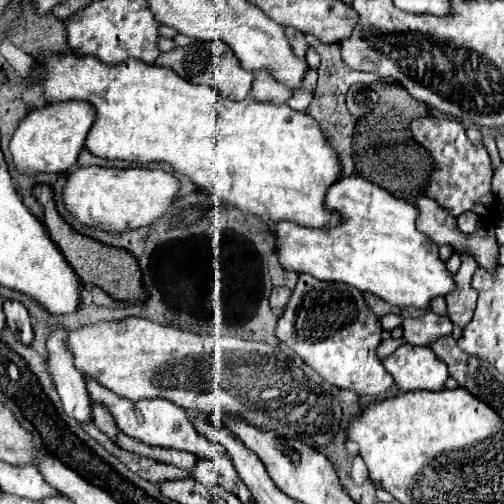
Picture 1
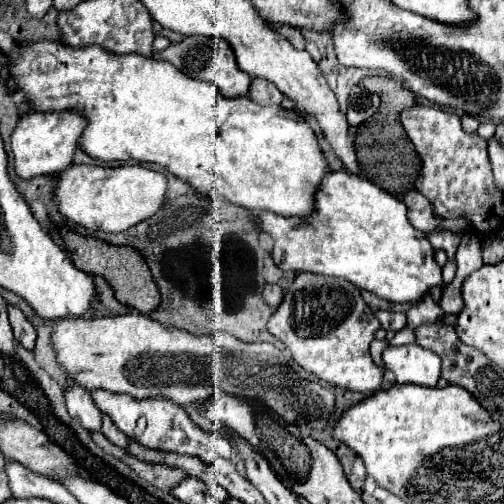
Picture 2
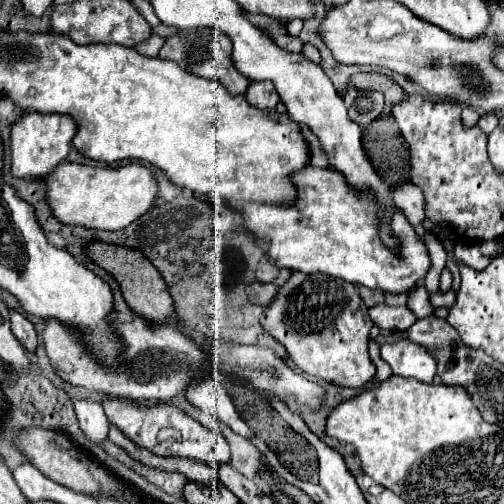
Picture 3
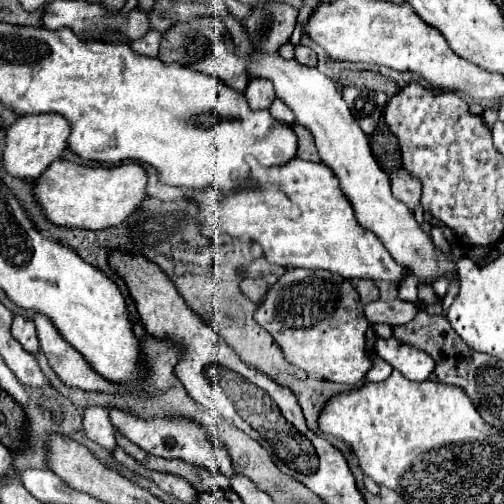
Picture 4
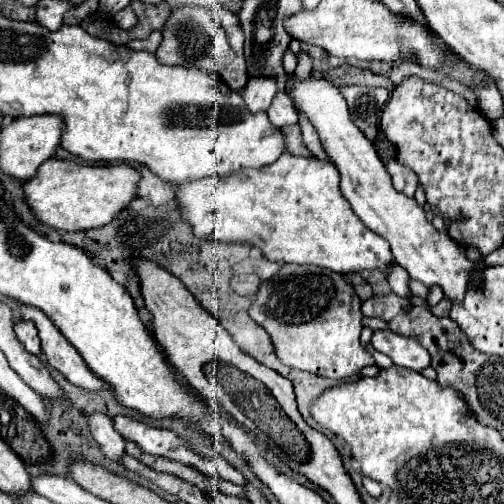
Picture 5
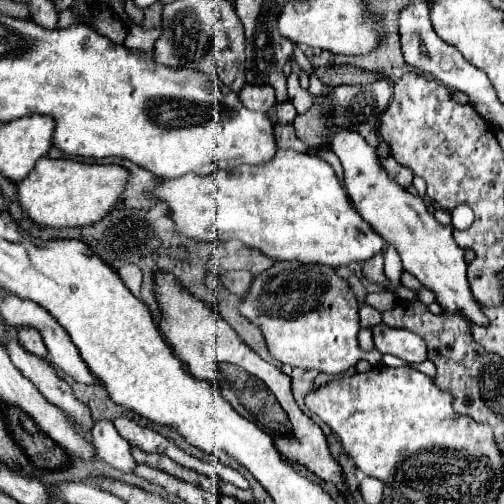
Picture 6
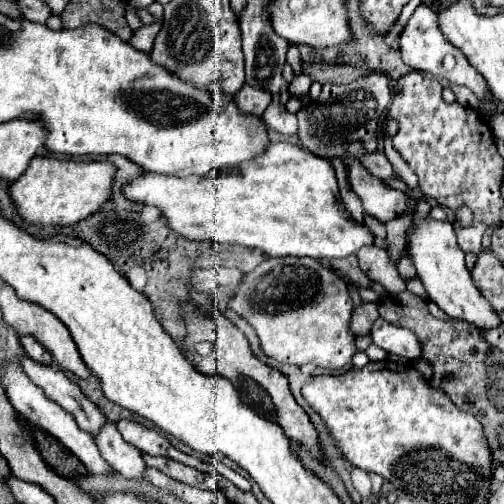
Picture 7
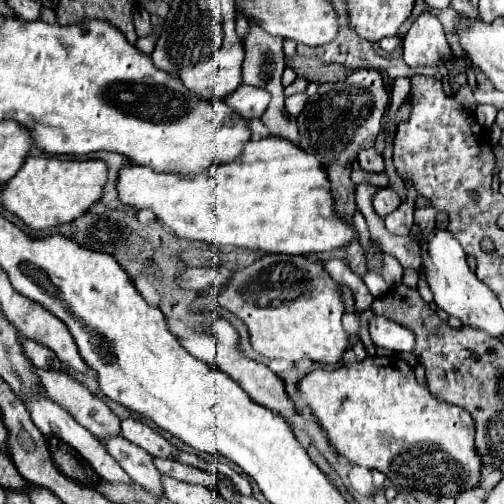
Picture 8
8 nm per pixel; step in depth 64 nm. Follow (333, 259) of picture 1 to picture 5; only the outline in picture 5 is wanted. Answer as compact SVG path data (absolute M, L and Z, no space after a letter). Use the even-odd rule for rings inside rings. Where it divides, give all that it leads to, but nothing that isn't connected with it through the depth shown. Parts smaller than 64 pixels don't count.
M290 152L282 154L274 164L264 168L244 168L232 176L212 176L196 182L184 182L176 192L184 220L192 224L198 238L210 238L218 242L248 242L258 246L270 262L282 264L314 264L340 274L360 272L384 272L388 274L394 258L388 242L364 228L358 216L352 212L346 198L338 188L338 172L328 160L302 158Z

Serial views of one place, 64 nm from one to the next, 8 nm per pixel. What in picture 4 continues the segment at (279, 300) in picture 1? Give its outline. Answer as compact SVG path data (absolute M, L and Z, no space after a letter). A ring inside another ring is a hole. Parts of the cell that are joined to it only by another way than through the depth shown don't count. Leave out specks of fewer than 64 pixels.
M244 278L244 282L240 284L240 290L254 302L260 304L260 300L264 300L264 296L268 294L268 284L264 280L252 280L252 278Z

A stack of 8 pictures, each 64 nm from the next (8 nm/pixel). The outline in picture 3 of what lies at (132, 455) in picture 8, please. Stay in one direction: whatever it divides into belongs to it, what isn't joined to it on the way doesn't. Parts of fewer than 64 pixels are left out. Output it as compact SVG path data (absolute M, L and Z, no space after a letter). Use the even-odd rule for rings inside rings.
M76 398L74 402L74 414L78 418L80 428L92 442L102 442L106 440L108 434L108 418L98 402L86 400L86 398Z

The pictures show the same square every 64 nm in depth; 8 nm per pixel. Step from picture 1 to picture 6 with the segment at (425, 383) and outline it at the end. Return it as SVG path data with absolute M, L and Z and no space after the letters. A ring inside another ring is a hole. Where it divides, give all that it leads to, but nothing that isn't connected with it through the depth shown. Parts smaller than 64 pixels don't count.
M386 324L374 326L372 332L374 332L374 346L382 354L392 354L408 364L420 364L426 360L426 344L414 332L390 328Z

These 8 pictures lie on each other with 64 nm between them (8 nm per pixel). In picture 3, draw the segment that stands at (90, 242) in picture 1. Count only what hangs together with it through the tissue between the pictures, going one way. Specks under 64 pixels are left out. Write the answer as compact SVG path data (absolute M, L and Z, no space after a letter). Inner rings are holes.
M92 242L92 244L84 244L84 254L96 266L100 266L102 270L106 270L108 274L114 276L114 280L120 286L124 302L134 312L138 312L140 316L144 316L146 320L152 320L156 324L168 320L168 316L170 318L174 316L172 298L170 298L170 294L166 290L166 284L164 284L162 276L158 274L158 270L150 264L150 260L142 252L126 248L126 246L112 246L112 244L104 244L104 242Z

